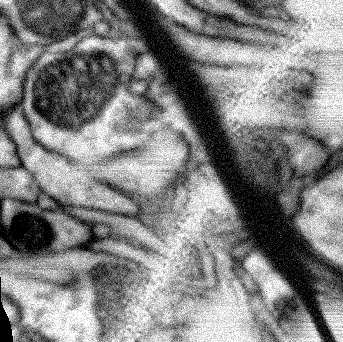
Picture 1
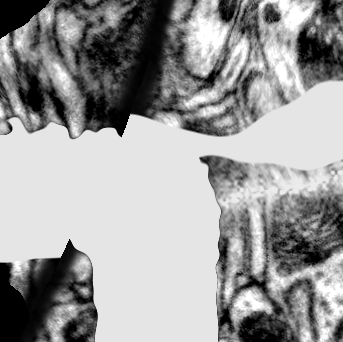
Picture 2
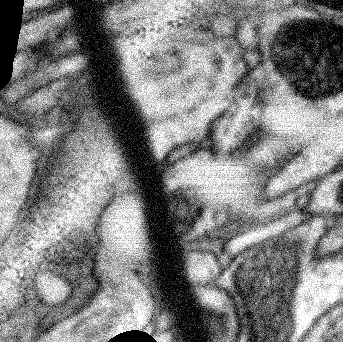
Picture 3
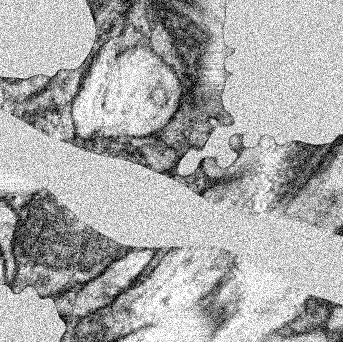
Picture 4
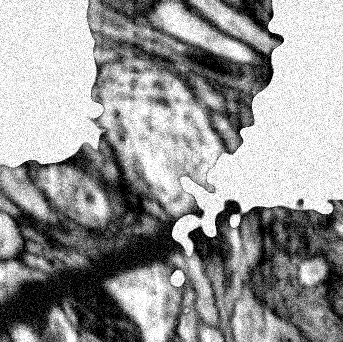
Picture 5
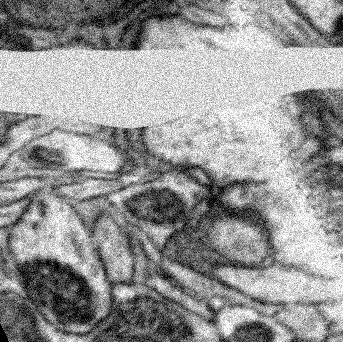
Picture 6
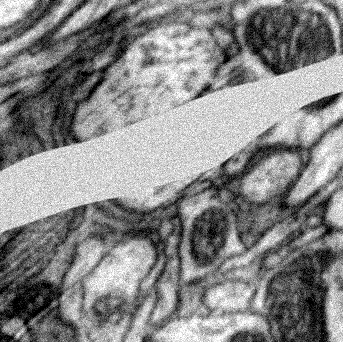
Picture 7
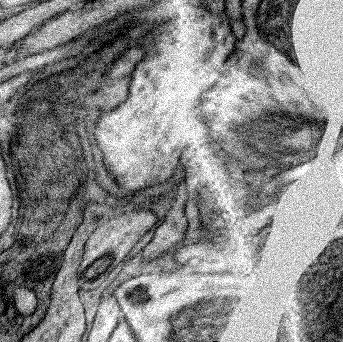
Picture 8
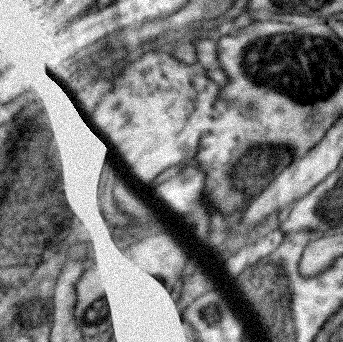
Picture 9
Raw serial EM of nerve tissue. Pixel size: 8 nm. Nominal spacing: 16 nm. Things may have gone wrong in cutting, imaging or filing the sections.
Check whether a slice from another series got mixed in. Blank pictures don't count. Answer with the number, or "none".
4

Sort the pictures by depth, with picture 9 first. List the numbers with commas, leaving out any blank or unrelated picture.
9, 8, 3, 2, 1, 6, 7, 5

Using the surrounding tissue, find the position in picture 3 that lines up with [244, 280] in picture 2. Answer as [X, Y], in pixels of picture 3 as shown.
[303, 202]

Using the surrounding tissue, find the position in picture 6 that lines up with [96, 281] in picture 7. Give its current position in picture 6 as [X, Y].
[64, 139]

